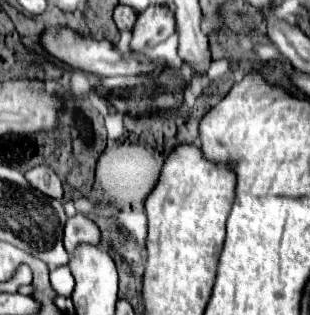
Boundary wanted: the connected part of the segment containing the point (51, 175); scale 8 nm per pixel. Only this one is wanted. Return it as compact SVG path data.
M47 164L31 168L29 172L25 172L25 178L33 188L43 192L45 196L51 196L57 200L63 198L63 184L61 184L59 176L53 172L53 168L49 168Z

